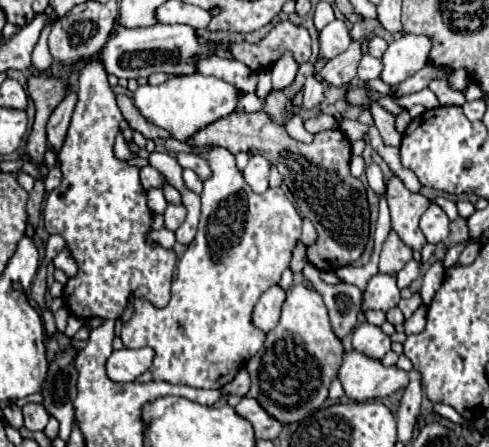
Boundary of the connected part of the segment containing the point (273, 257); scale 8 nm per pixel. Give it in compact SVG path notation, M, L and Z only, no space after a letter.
M217 146L217 148L211 148L211 150L203 150L201 158L207 160L207 164L211 168L211 178L205 182L205 196L201 194L199 232L197 232L195 240L187 246L187 252L183 254L183 258L177 262L177 278L171 284L171 300L169 300L169 304L165 308L149 308L149 300L133 300L133 316L127 322L123 322L121 340L123 340L125 348L143 348L143 346L149 346L149 348L155 350L155 360L153 360L153 366L151 366L151 374L153 374L153 380L157 380L157 382L163 380L163 382L169 382L169 384L185 384L185 386L195 386L195 388L223 388L243 368L245 360L249 360L255 352L259 352L259 348L265 342L265 334L251 324L251 312L253 312L253 306L259 300L259 296L267 288L271 288L273 284L277 284L279 278L281 278L281 274L283 274L283 270L289 268L293 248L295 248L295 244L301 238L301 216L297 214L295 208L291 208L291 202L281 192L267 192L263 196L265 206L269 204L269 208L249 208L249 192L243 192L243 176L237 170L235 156L231 152L227 152L225 148Z

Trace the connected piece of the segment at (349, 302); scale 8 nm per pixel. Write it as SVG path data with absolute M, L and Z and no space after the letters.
M305 264L303 268L303 276L315 286L315 290L323 296L325 306L329 310L329 318L331 318L331 326L337 332L339 338L345 338L353 326L357 324L357 316L359 316L359 302L361 302L361 290L353 284L325 284L319 278L319 270L311 264Z

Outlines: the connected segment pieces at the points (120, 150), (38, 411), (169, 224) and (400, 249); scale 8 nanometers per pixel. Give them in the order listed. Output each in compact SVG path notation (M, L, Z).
M119 134L119 136L117 136L117 140L115 140L113 154L115 154L119 160L127 160L127 158L131 158L131 150L127 148L127 144L125 144L125 138L123 138L121 134Z
M27 402L21 410L23 410L23 416L25 416L25 428L29 428L29 430L43 430L45 428L49 416L47 416L47 412L41 404Z
M171 204L171 206L167 206L167 210L163 214L163 226L167 230L173 230L175 232L183 224L185 216L187 216L187 210L183 206L173 206Z
M391 230L389 238L383 244L381 260L379 260L379 274L397 274L409 260L413 258L411 248L407 248L399 236Z

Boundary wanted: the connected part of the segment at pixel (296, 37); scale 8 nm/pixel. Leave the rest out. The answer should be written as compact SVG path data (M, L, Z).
M279 22L271 32L257 44L231 44L229 52L235 60L247 64L253 72L271 68L285 52L291 52L297 64L311 58L311 38L309 32L293 22Z

